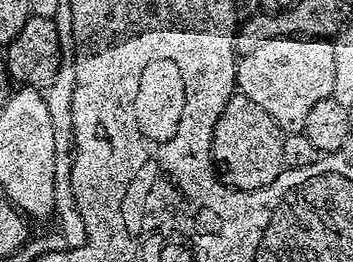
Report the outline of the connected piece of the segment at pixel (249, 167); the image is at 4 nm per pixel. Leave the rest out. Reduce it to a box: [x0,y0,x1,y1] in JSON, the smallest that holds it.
[210,94,284,192]

